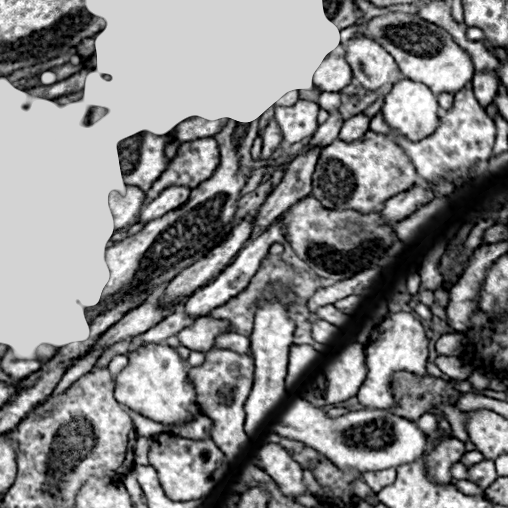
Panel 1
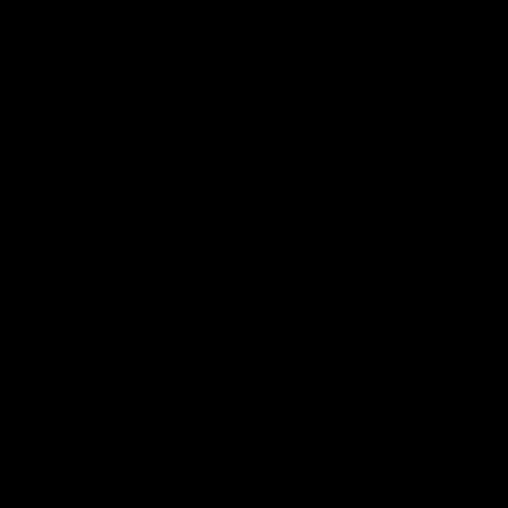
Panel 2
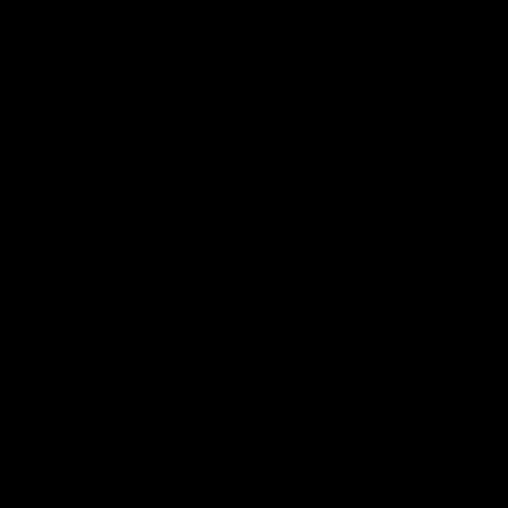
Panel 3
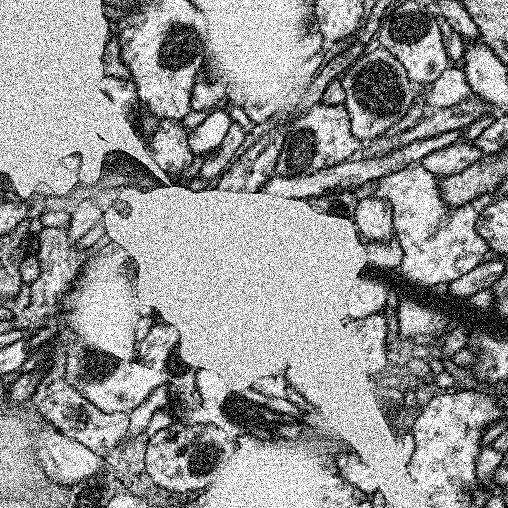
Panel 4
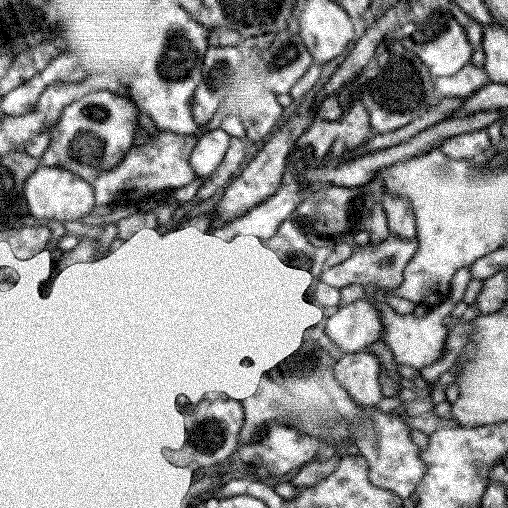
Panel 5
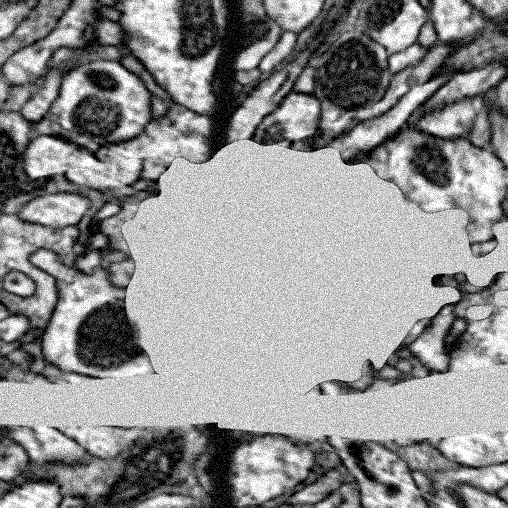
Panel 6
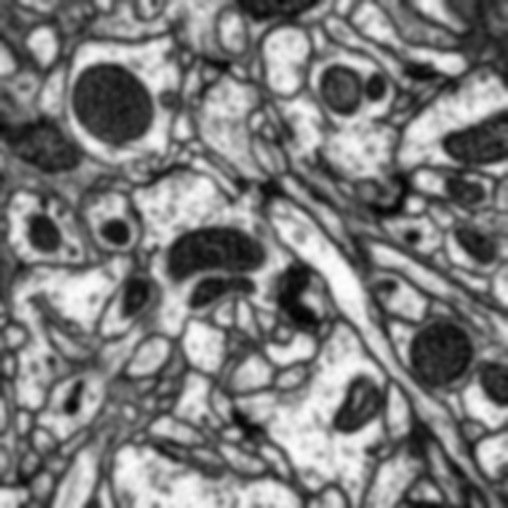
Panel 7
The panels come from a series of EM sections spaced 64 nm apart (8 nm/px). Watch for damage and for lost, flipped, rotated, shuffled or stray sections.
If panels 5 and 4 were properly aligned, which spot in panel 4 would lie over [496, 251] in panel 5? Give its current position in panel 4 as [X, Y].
[471, 270]

